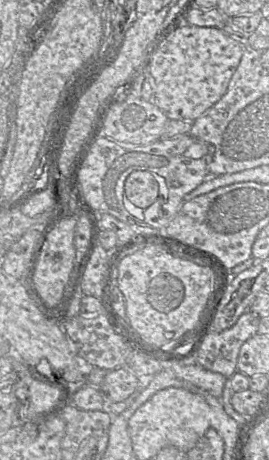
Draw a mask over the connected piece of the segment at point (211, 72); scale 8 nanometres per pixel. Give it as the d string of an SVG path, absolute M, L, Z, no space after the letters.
M185 23L177 26L156 44L144 68L148 69L153 81L153 103L170 120L196 120L226 93L242 55L243 43L217 27L199 27Z

